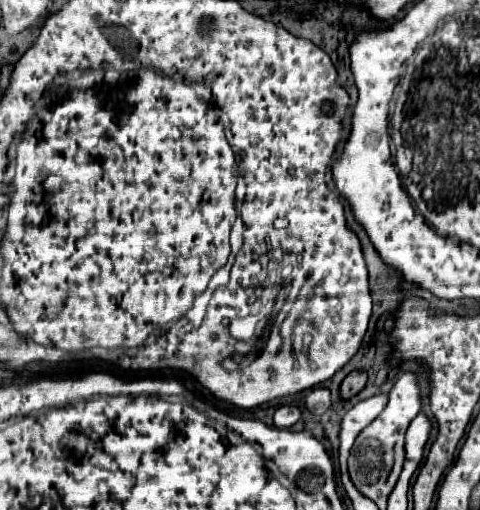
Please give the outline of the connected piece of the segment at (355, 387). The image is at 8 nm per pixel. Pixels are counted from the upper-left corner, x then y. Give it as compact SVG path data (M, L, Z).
M353 371L345 377L345 381L341 383L341 397L349 399L353 395L357 395L367 383L367 371Z

